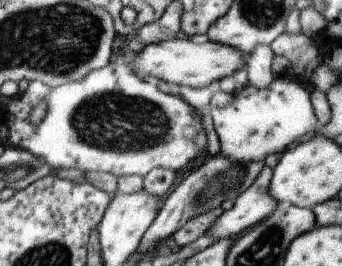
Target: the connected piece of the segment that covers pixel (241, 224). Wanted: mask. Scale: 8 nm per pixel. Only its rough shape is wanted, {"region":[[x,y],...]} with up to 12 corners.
{"region":[[272,170],[233,201],[203,236],[239,237],[278,205],[268,195]]}

